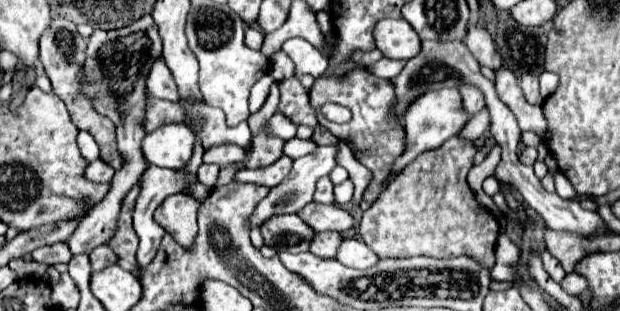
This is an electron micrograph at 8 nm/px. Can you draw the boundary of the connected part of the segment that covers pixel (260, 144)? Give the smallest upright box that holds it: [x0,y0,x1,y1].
[245,85,285,169]

